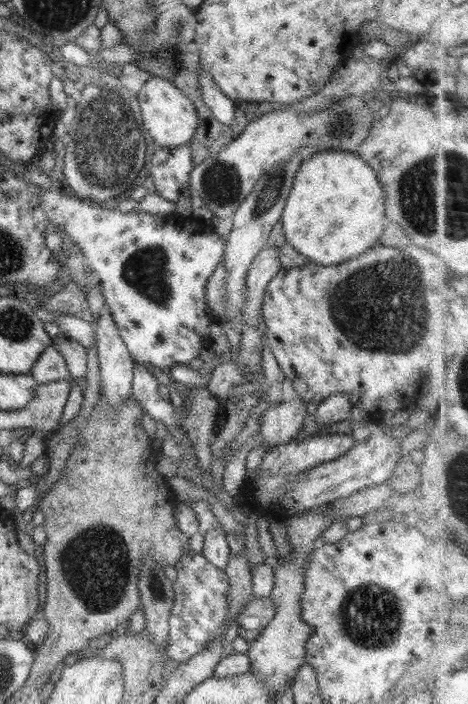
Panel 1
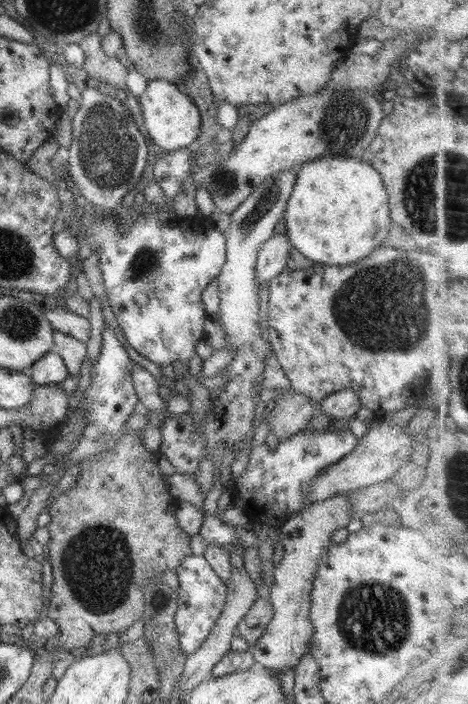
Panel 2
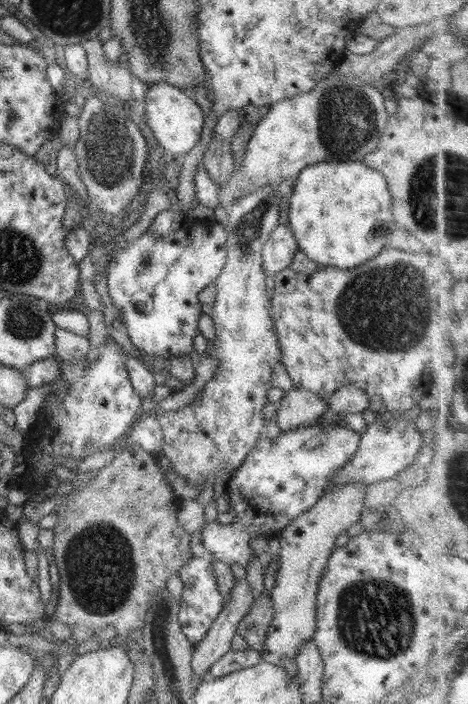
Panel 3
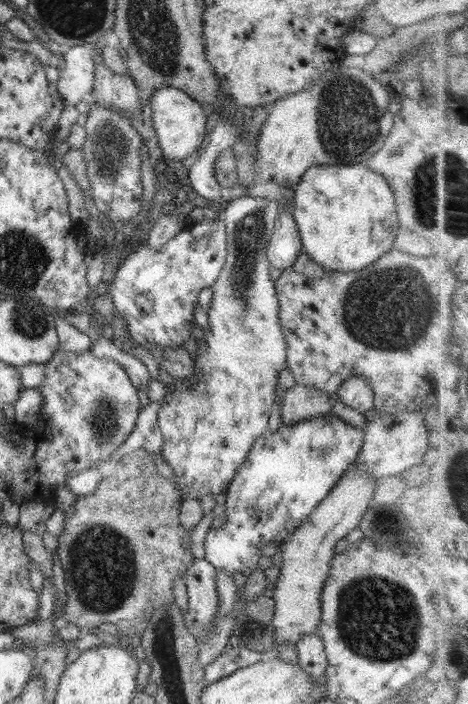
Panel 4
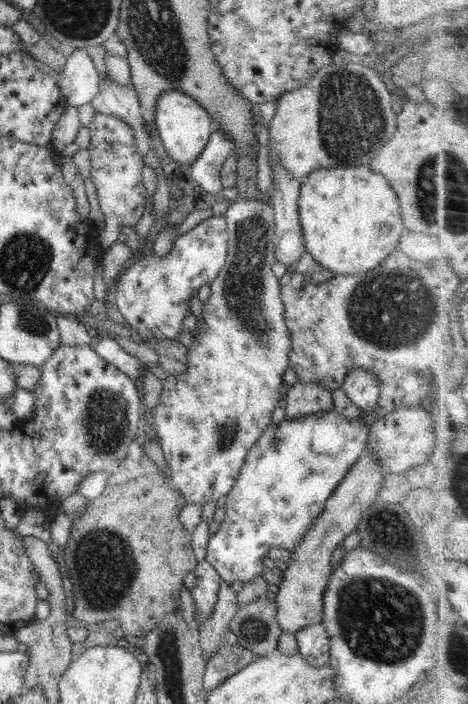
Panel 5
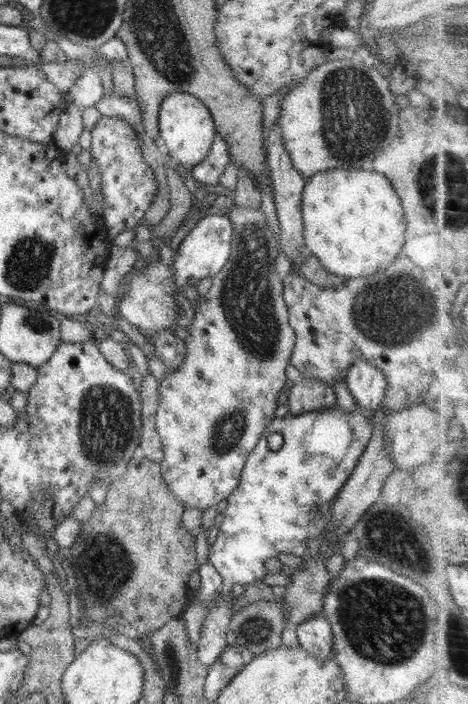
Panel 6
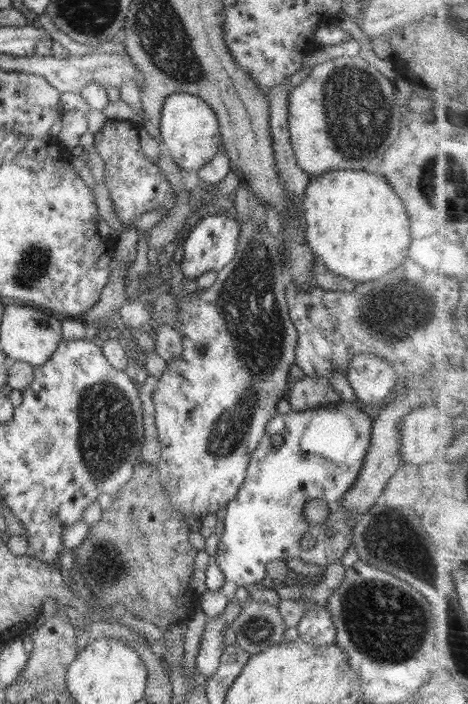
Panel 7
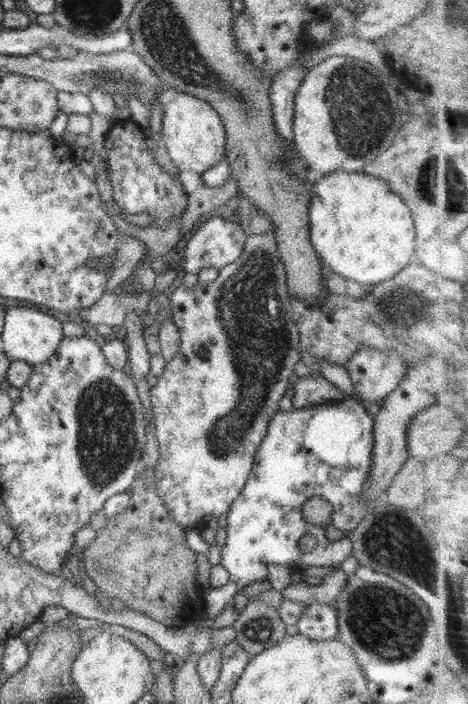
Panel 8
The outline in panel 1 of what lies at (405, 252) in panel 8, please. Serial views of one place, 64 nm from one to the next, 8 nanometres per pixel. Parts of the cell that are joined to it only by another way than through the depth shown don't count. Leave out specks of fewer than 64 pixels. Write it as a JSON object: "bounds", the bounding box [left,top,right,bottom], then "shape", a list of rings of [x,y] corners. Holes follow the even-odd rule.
{"bounds":[281,150,389,266],"shape":[[[337,150],[318,151],[305,156],[298,165],[299,171],[281,214],[282,230],[288,244],[306,259],[331,266],[358,258],[362,252],[379,243],[378,238],[384,233],[389,220],[384,214],[384,194],[376,180],[376,172],[359,155]]]}

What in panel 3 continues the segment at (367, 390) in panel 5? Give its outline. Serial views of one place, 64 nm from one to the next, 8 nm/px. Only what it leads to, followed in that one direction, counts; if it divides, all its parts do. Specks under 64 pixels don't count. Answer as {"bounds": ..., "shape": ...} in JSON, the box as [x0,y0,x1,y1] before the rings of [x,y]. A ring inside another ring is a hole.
{"bounds":[326,384,369,419],"shape":[[[353,384],[341,386],[326,401],[328,411],[336,419],[340,419],[349,412],[362,413],[363,410],[369,408],[368,396],[363,390]]]}

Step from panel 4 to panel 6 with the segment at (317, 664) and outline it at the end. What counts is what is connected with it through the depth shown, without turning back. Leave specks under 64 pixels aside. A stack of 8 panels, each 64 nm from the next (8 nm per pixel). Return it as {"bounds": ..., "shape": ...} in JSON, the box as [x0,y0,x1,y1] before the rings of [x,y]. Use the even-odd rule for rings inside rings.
{"bounds":[294,612,333,658],"shape":[[[323,612],[294,626],[299,644],[310,655],[325,658],[333,650],[332,627]]]}

